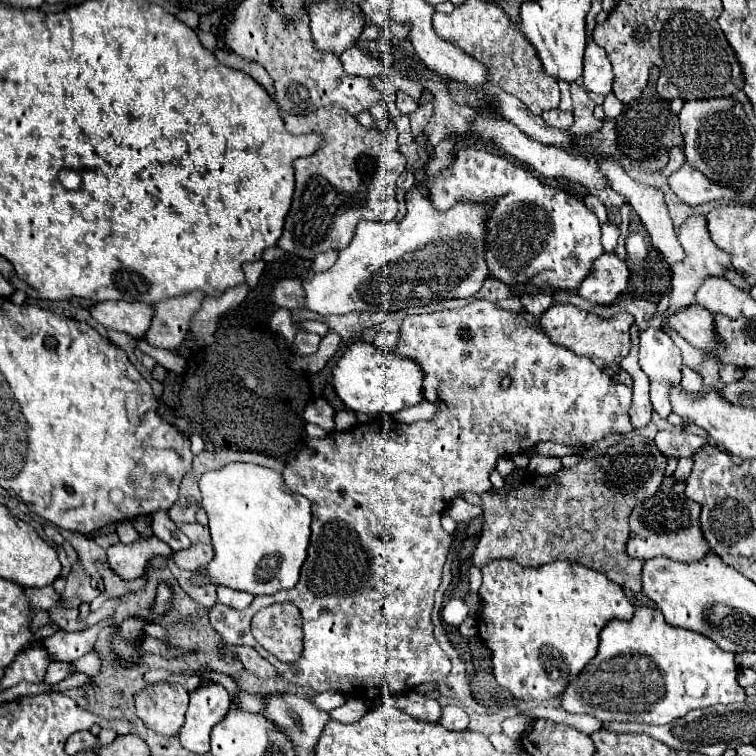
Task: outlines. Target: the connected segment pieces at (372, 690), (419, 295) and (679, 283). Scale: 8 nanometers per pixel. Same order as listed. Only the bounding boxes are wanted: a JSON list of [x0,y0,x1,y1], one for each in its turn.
[[209,300,633,702],[305,134,491,314],[669,216,733,310]]

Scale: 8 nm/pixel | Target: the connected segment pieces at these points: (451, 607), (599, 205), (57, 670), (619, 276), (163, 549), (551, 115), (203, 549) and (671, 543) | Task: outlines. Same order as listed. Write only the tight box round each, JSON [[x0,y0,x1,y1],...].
[[441,600,469,626],[583,194,607,222],[43,662,75,685],[577,252,629,304],[107,538,173,580],[541,108,573,130],[175,544,215,570],[627,492,711,562]]

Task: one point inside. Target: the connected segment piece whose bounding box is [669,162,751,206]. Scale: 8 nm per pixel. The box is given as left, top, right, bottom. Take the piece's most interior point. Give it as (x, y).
(692, 187)

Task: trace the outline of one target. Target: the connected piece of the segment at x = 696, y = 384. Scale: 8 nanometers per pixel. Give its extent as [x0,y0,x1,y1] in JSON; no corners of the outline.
[681,366,703,388]

